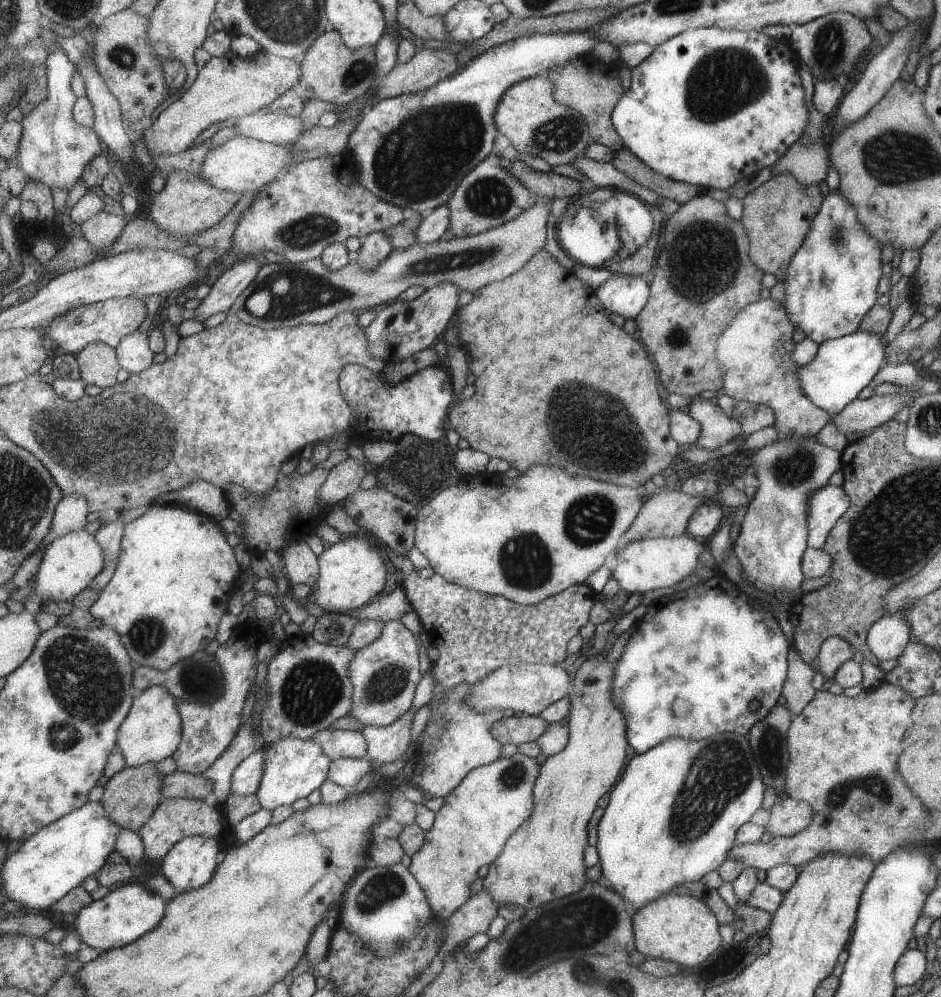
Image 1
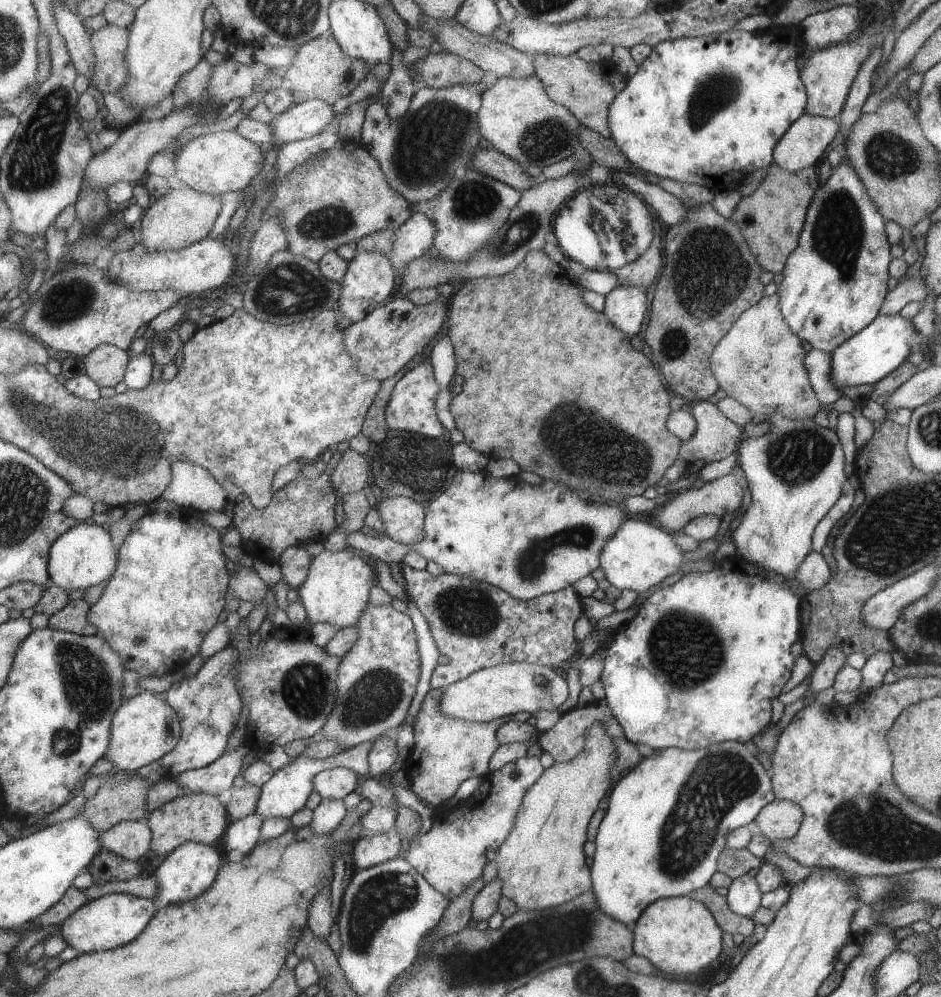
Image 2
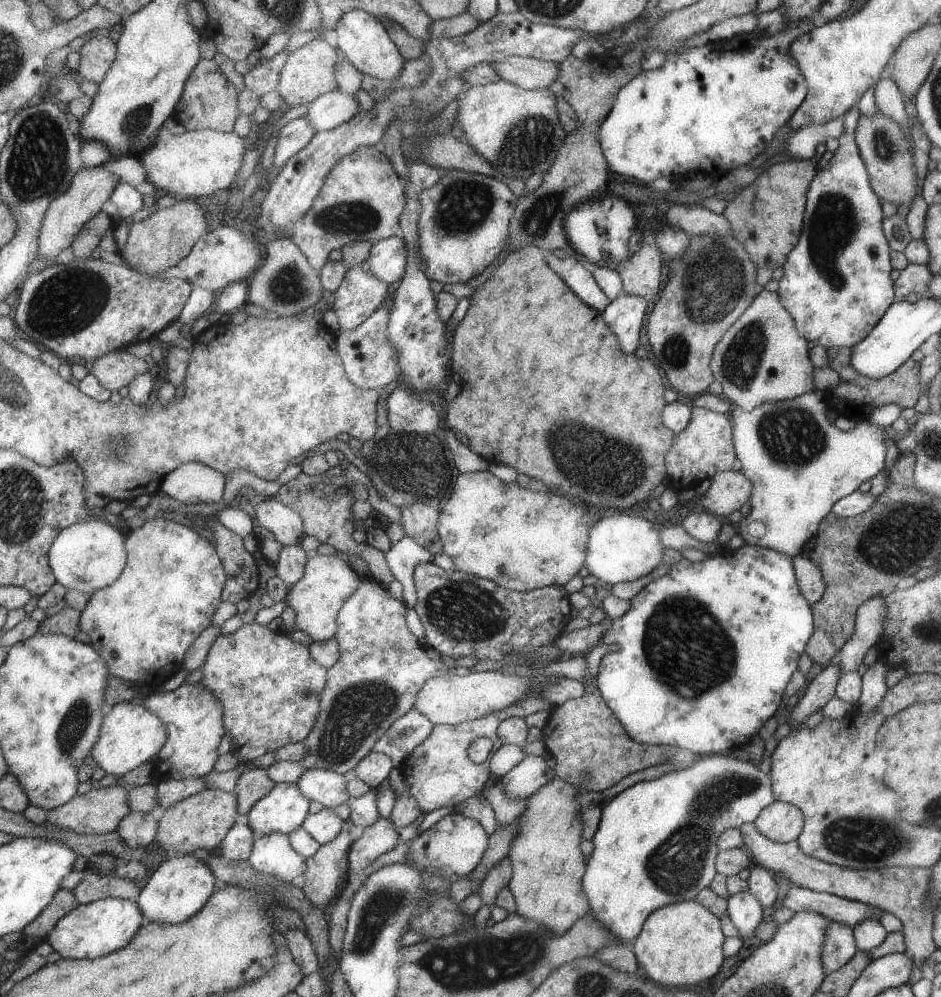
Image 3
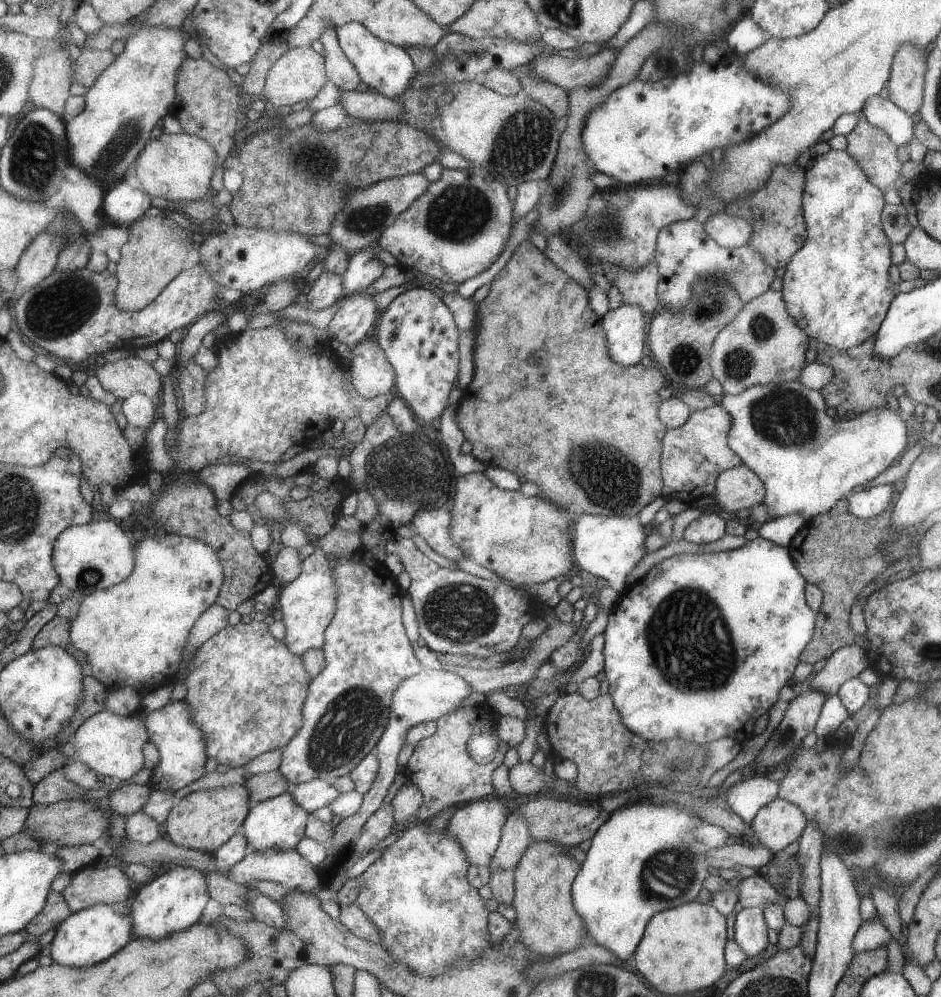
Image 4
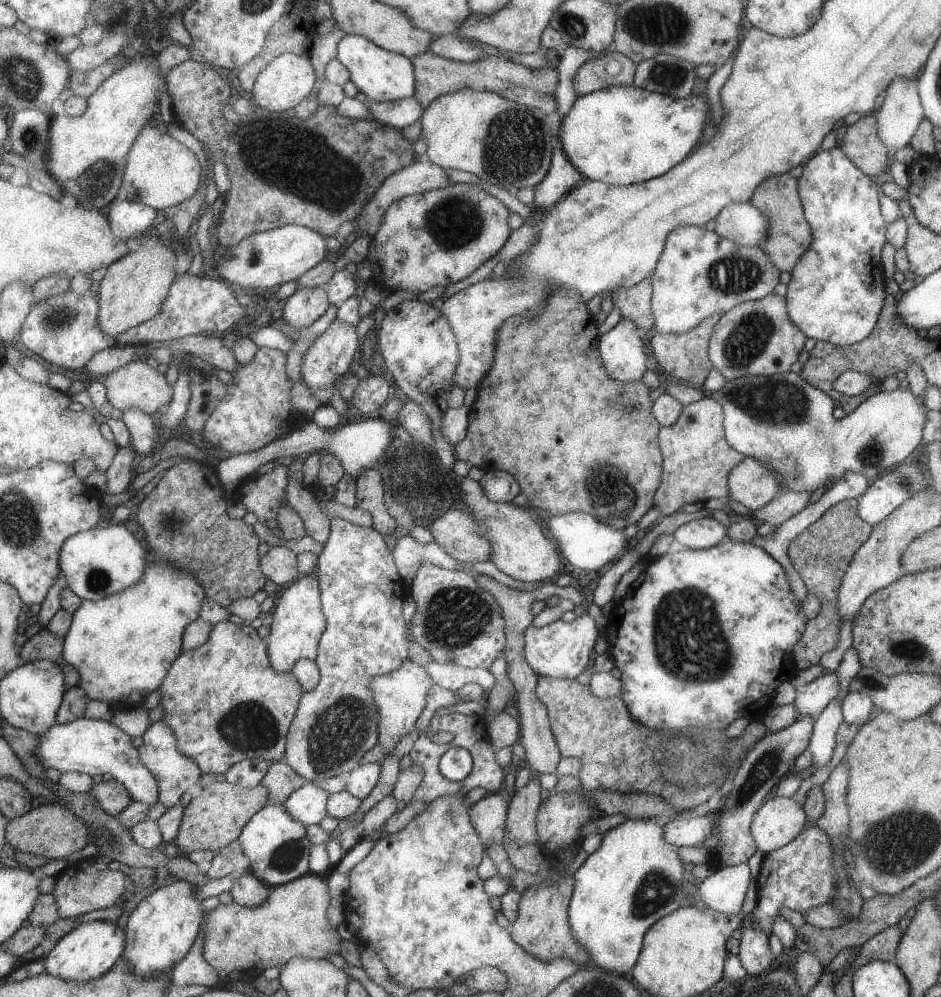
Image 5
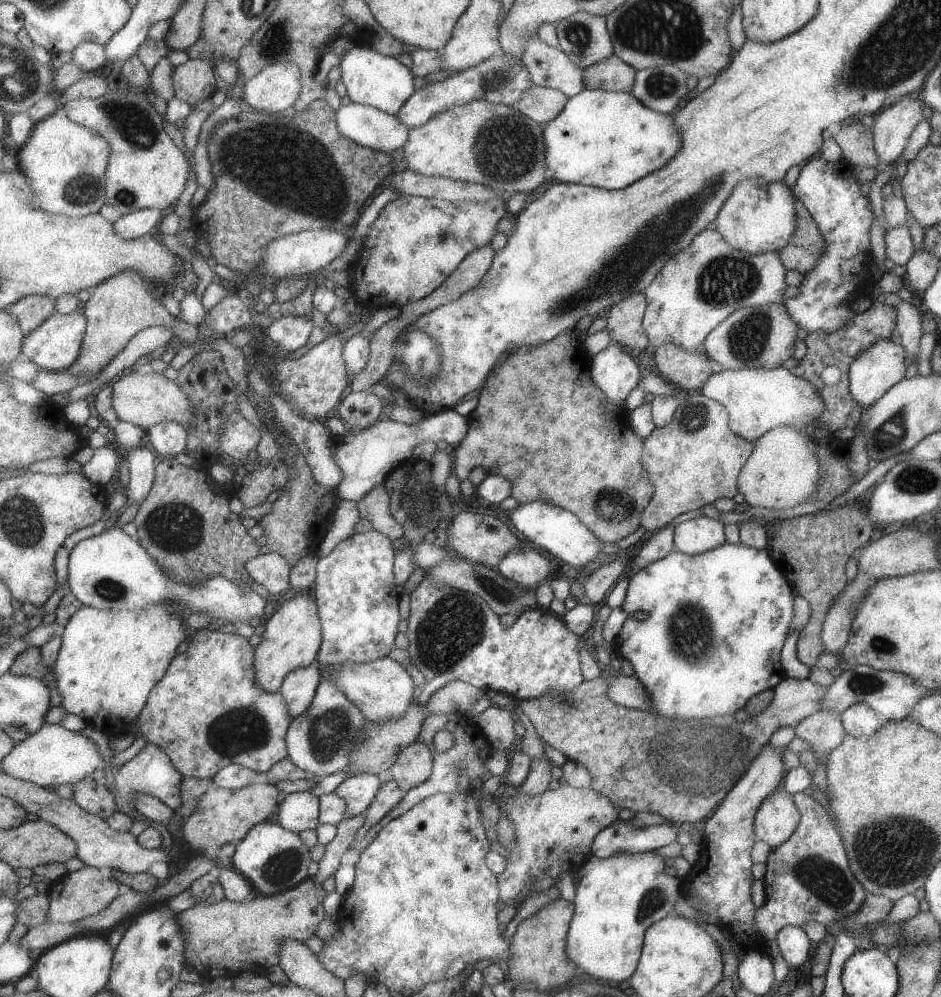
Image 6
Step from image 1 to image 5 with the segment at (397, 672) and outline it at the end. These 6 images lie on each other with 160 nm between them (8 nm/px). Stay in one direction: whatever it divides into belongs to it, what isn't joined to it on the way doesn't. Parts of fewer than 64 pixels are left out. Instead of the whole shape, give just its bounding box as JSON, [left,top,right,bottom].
[285,518,410,783]

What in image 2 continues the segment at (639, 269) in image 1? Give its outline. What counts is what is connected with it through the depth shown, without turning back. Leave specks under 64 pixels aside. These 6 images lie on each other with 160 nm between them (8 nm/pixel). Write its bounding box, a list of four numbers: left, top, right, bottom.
[613,230,661,288]

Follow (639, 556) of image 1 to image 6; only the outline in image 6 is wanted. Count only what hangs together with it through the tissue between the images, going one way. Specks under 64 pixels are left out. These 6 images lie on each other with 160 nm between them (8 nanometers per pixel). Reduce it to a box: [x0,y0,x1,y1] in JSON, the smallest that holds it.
[509,500,603,569]

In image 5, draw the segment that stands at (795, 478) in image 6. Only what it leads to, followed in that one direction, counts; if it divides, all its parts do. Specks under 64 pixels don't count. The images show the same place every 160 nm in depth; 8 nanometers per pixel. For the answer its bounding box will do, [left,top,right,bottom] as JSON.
[726,457,780,513]

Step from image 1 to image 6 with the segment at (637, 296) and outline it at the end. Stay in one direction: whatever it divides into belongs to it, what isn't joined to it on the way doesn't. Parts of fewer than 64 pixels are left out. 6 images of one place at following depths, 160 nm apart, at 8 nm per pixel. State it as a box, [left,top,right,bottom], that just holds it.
[592,343,639,413]

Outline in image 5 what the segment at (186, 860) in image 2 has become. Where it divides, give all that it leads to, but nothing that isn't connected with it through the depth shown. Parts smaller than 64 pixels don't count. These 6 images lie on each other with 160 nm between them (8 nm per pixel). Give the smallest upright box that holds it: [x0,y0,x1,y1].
[123,879,204,977]

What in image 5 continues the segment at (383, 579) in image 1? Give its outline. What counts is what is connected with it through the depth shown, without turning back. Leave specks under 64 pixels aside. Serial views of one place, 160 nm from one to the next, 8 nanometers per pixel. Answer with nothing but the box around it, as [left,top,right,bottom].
[265,456,332,673]

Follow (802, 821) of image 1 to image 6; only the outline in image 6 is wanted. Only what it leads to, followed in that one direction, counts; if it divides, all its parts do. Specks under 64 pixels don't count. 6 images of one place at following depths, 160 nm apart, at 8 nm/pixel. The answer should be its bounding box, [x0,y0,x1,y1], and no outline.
[755,791,800,848]

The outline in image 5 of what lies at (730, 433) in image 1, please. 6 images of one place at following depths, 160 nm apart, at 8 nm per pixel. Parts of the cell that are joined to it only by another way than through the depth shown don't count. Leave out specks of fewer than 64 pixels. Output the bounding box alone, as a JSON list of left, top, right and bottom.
[653,397,745,519]

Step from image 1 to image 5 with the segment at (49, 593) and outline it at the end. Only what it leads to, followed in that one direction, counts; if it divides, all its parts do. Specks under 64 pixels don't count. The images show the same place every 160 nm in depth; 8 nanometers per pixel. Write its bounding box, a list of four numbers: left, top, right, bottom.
[60,523,147,601]

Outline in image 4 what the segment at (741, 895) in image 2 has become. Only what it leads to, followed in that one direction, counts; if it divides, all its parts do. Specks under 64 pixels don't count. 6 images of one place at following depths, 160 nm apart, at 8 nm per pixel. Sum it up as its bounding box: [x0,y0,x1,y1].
[732,907,768,958]

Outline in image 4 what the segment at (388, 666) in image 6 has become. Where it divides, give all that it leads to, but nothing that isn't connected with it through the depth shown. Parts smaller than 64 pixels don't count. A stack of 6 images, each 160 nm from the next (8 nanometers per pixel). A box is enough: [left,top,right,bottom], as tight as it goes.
[321,668,471,870]

